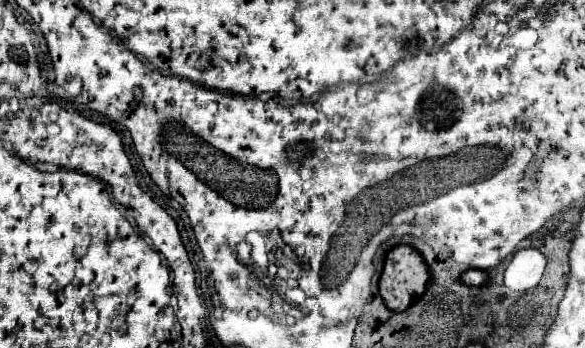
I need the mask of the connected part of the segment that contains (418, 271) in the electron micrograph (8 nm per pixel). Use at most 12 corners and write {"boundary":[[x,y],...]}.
{"boundary":[[413,246],[385,254],[379,292],[403,312],[425,292],[429,270]]}

